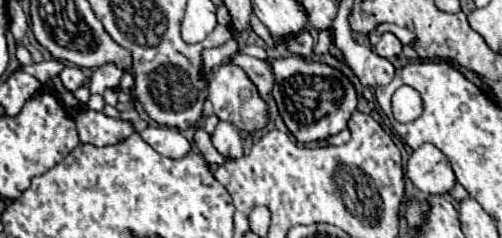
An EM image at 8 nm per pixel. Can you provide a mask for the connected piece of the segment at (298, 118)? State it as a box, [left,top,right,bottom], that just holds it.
[269,55,357,141]

